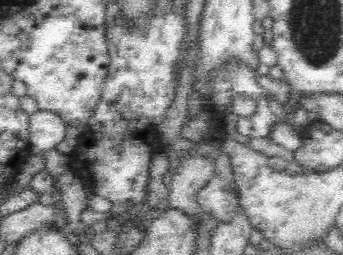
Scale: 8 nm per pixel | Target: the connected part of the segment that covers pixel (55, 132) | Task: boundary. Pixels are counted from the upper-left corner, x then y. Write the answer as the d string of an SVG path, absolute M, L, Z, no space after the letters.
M38 110L30 115L29 124L28 145L32 154L40 154L42 151L54 149L65 138L66 122L56 112Z

